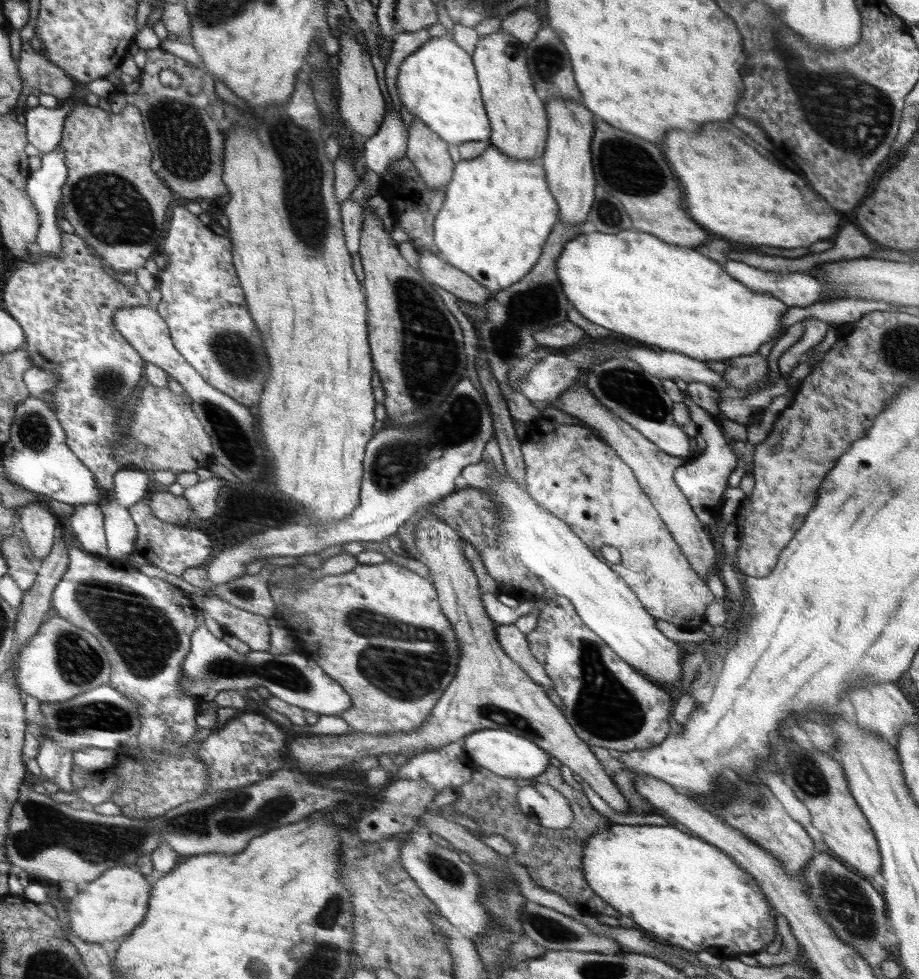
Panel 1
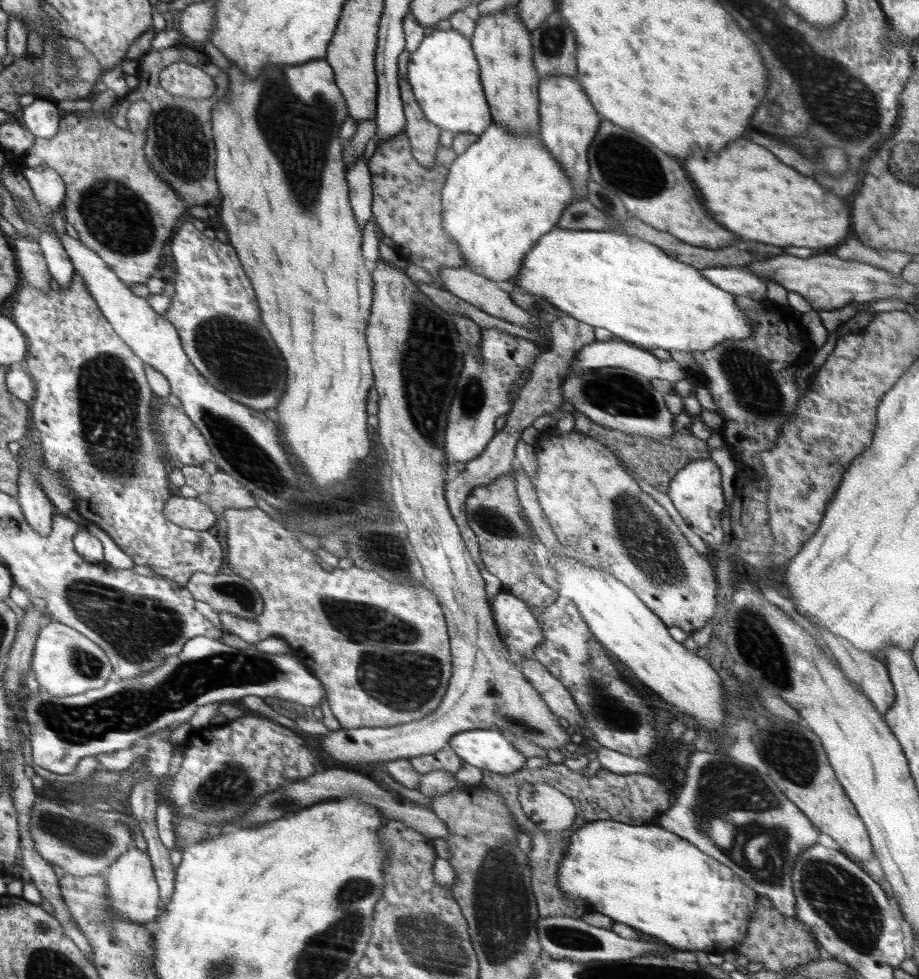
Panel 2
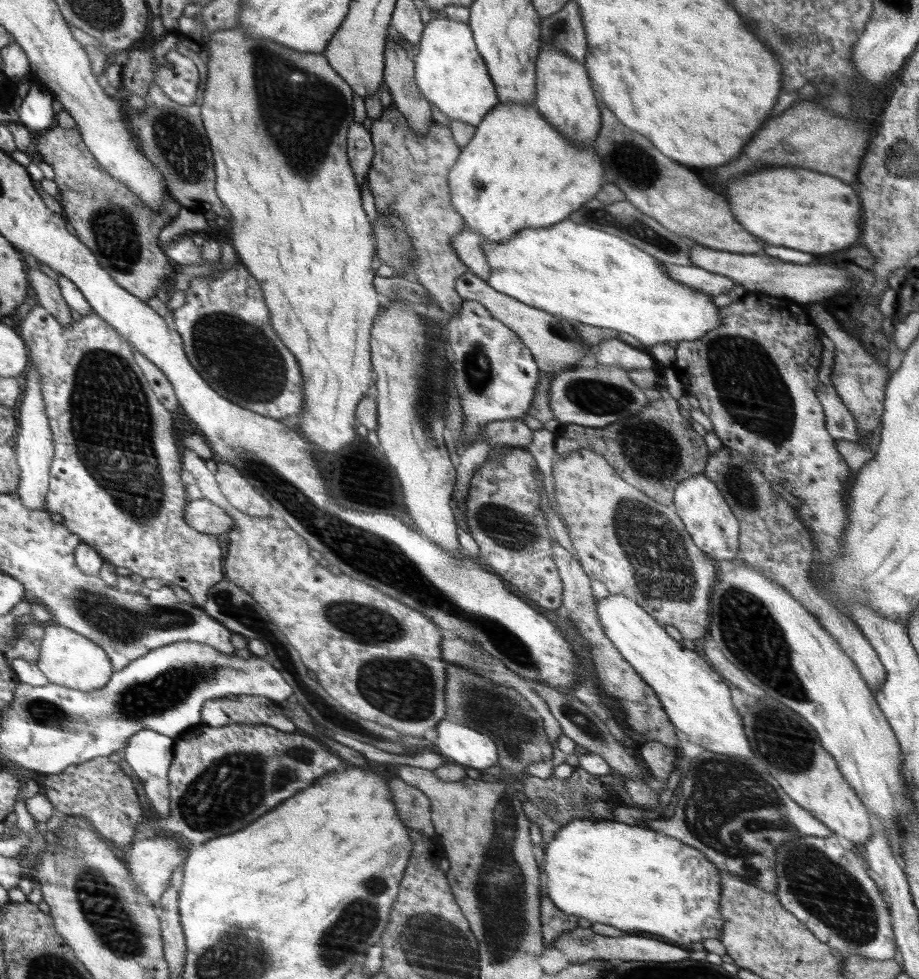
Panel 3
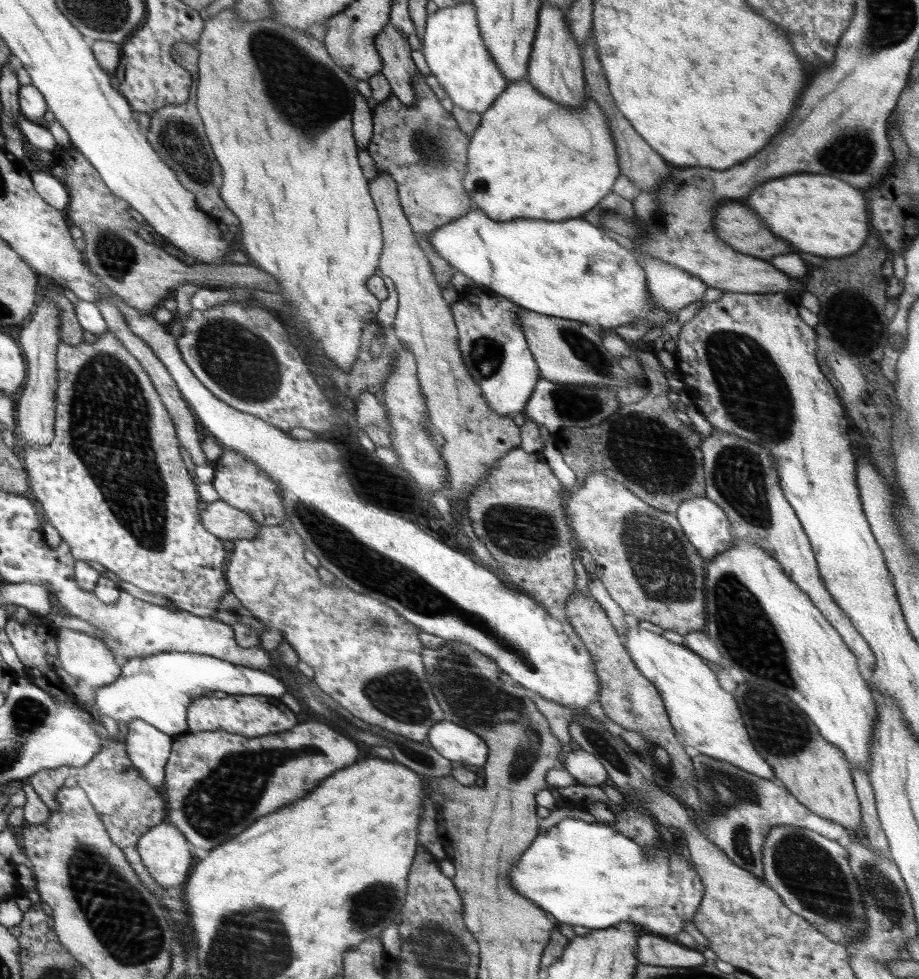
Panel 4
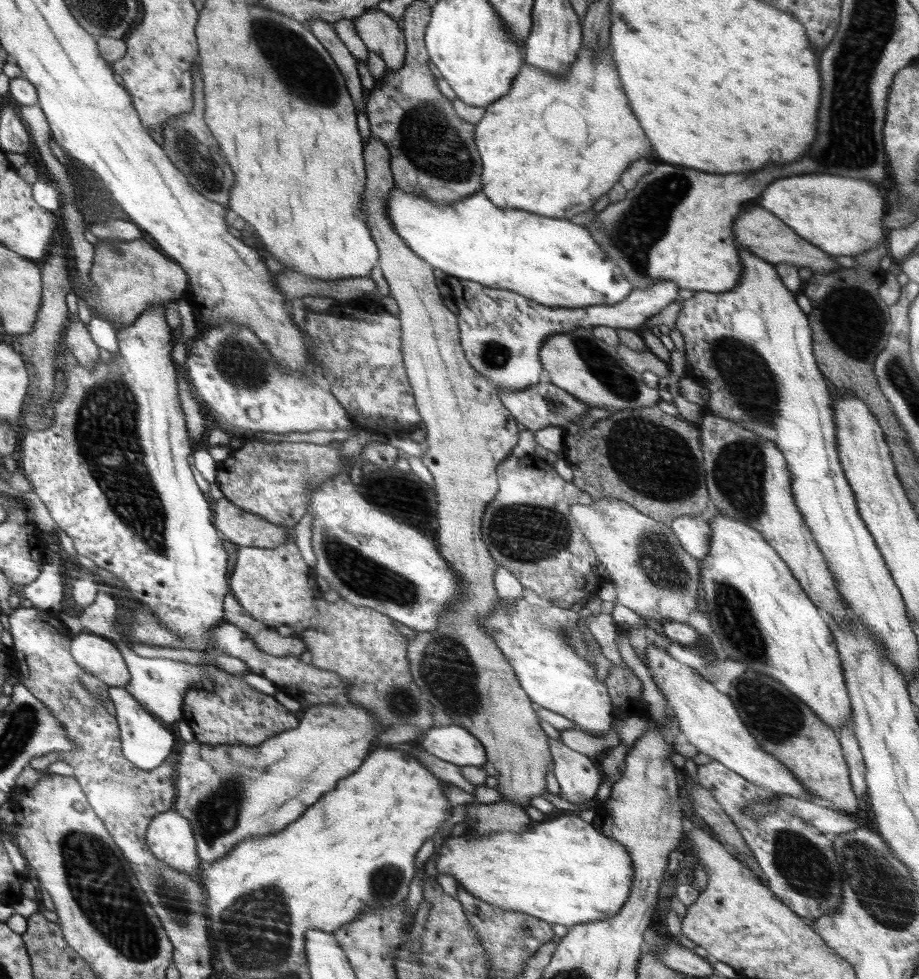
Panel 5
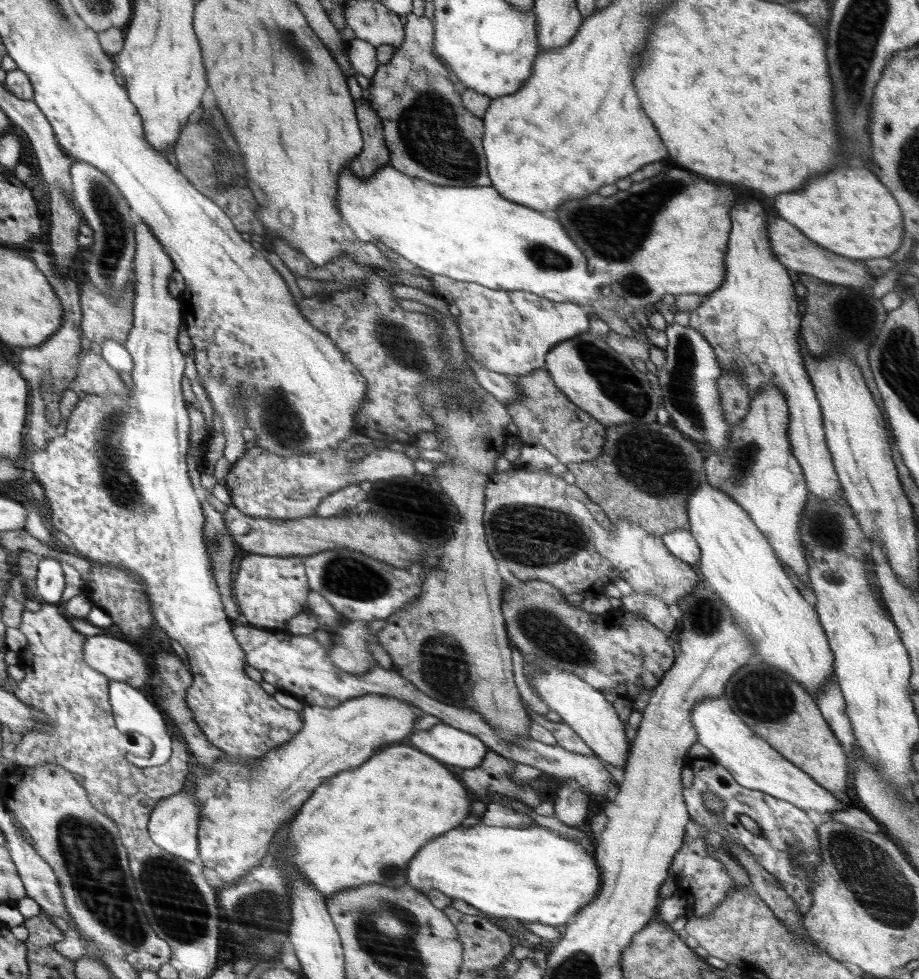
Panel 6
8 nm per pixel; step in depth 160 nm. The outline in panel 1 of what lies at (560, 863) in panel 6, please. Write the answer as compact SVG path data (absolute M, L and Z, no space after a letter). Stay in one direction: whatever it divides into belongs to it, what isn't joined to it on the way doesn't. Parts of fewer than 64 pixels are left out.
M610 824L606 830L589 836L585 840L582 857L582 872L588 886L595 891L595 893L605 900L614 910L617 910L621 915L628 916L630 914L633 922L650 932L652 937L660 942L666 942L675 948L688 950L689 952L710 952L712 956L720 958L722 961L728 959L738 959L740 954L753 954L762 948L767 947L770 942L774 940L774 930L777 928L775 916L776 911L772 911L768 900L765 898L763 890L758 886L753 876L743 872L739 869L732 860L725 855L722 850L714 845L710 845L706 840L702 841L700 838L694 838L688 834L684 834L673 825L668 826L623 826Z

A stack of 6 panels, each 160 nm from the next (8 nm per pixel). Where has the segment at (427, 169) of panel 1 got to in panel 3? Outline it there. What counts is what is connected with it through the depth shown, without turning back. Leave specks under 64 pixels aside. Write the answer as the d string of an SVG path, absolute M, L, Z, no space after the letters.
M390 41L385 46L384 85L389 90L396 107L418 135L429 131L433 123L430 104L418 88L414 76L414 62L408 58L406 50L402 52L402 45Z

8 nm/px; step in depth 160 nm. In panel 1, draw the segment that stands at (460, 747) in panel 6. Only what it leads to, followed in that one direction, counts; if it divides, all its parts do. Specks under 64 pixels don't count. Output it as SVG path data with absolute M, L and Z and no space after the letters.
M485 729L465 736L464 749L477 767L483 767L498 776L529 779L542 774L550 766L550 755L530 739L516 736L503 729Z

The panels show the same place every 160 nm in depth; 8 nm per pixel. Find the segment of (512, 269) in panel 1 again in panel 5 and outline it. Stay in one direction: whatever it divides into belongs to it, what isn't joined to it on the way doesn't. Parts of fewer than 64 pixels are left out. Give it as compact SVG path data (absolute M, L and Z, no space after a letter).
M610 44L606 45L605 49L598 54L586 50L587 48L582 48L569 73L566 73L563 77L555 77L545 70L540 70L531 64L525 63L515 76L510 90L492 104L485 106L484 116L475 124L475 143L479 155L482 156L482 166L484 166L481 174L480 192L484 193L489 201L494 203L494 206L498 206L502 210L522 210L534 212L534 214L544 214L544 216L550 216L550 218L576 216L584 210L591 210L590 206L593 206L597 199L603 194L607 194L612 186L619 182L622 173L633 162L639 161L641 158L644 159L644 156L646 156L644 152L648 152L652 148L650 142L646 140L638 120L634 118L634 114L630 110L630 104L626 102L626 98L622 94L618 74L616 74L616 68L614 68L614 61L612 60Z

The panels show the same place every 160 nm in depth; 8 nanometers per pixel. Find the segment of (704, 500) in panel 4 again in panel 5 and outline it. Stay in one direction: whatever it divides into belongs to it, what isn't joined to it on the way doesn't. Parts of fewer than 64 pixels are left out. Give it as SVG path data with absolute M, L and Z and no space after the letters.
M701 514L678 517L669 526L685 548L694 558L703 559L710 548L711 528L706 518Z

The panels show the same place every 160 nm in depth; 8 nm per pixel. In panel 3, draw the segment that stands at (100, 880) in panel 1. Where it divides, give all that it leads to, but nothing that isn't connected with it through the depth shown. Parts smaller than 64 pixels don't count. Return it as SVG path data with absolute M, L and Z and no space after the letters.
M147 836L140 838L138 842L130 847L130 850L124 852L123 858L126 866L129 866L129 873L134 879L137 889L152 903L161 900L162 894L169 888L171 876L176 870L176 864L180 864L180 850L173 837L165 836Z

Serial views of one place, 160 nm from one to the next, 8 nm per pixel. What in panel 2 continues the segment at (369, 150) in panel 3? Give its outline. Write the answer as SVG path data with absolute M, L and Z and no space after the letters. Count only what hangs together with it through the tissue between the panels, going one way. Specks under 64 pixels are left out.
M364 154L360 155L355 165L350 165L346 170L346 180L349 186L349 201L354 220L364 232L365 225L373 219L371 205L373 201L373 188L371 183L371 174L364 159Z

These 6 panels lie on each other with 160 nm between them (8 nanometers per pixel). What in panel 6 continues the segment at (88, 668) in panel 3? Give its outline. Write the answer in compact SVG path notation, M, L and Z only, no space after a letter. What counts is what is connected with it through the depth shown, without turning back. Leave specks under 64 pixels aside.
M110 634L88 636L84 659L94 670L105 674L110 681L125 682L139 690L148 680L146 662L138 654L138 650L124 640L116 640L116 637Z

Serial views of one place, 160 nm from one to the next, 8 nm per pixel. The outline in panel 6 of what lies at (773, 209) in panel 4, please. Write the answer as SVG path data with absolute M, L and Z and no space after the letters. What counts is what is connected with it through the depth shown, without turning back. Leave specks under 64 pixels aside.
M846 168L814 178L800 192L780 194L774 208L780 218L800 228L810 240L849 259L888 257L903 242L903 212L898 201L869 170Z

